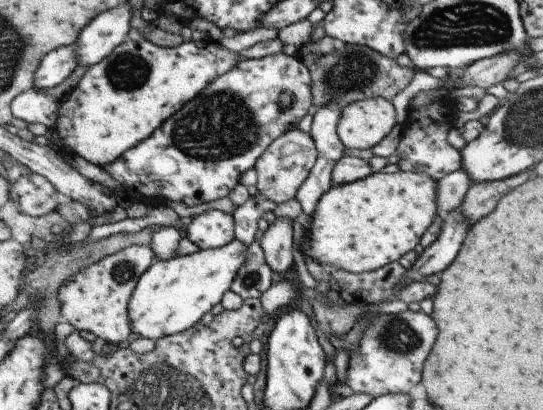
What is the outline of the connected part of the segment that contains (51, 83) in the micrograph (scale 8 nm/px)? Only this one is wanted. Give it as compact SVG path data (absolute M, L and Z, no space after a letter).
M76 43L49 52L35 74L36 89L54 88L62 84L76 70L78 58Z

